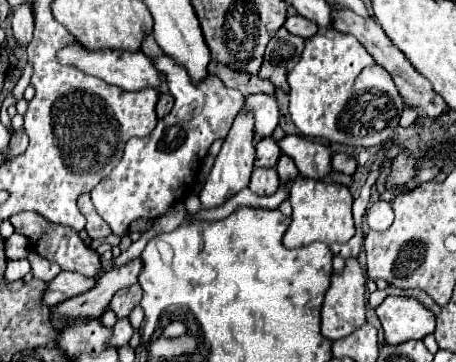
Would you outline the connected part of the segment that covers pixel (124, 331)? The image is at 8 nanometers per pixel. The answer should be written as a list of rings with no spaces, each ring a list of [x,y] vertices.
[[[121,318],[113,326],[113,338],[109,340],[109,344],[111,346],[129,346],[131,336],[133,336],[133,326],[131,326],[129,318]]]

